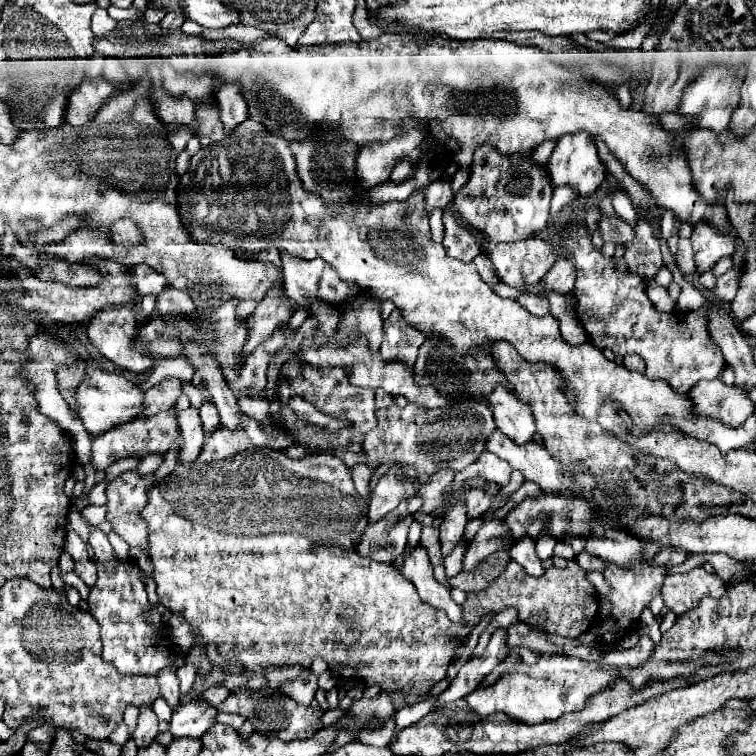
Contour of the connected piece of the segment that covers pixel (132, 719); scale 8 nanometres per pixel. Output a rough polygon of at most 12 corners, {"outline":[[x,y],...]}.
{"outline":[[128,706],[123,720],[131,734],[136,728],[140,709]]}

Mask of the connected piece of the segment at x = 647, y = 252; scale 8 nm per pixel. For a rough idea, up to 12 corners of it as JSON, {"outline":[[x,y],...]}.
{"outline":[[641,214],[627,244],[629,272],[647,282],[663,266],[659,242]]}

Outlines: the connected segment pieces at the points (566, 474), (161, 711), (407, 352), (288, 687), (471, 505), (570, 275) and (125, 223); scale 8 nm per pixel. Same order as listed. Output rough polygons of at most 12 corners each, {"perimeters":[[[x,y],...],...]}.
{"perimeters":[[[495,430],[487,450],[545,492],[593,500],[597,478],[561,464],[541,442],[513,444]],[[165,698],[153,702],[159,720],[171,720],[171,706]],[[397,308],[385,320],[385,360],[413,368],[423,332],[407,324]],[[301,678],[283,684],[281,692],[293,702],[307,706],[317,684],[305,684]],[[483,488],[465,494],[469,520],[489,510],[491,496]],[[569,258],[545,274],[547,290],[565,294],[573,290],[575,268]],[[119,220],[111,226],[111,238],[125,246],[141,242],[135,222]]]}

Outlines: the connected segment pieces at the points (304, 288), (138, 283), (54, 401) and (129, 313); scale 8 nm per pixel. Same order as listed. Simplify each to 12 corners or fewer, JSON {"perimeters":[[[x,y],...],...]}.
{"perimeters":[[[287,252],[283,286],[299,304],[317,298],[325,260],[301,260]],[[129,266],[140,296],[157,295],[165,274],[149,266]],[[31,336],[23,376],[39,412],[73,434],[81,462],[91,438],[57,390],[57,368],[75,358],[47,336]],[[131,308],[91,318],[87,336],[113,364],[147,372],[153,358],[133,352]]]}

